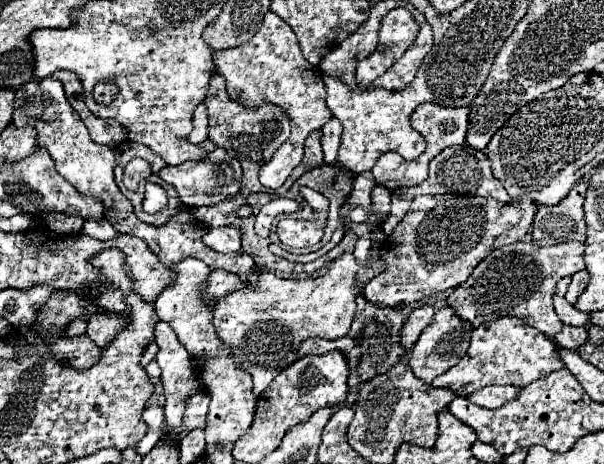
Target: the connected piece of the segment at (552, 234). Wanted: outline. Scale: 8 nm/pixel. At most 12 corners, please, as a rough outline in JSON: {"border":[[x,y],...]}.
{"border":[[586,183],[558,205],[538,207],[536,245],[584,241]]}

